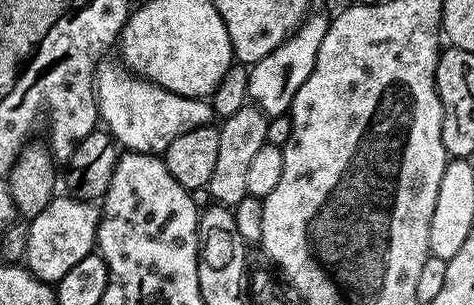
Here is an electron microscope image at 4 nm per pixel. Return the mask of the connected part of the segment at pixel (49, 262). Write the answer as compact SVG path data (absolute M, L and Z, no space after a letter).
M64 194L53 197L46 208L29 221L24 248L25 267L48 285L60 282L78 261L93 253L101 213L99 205L93 201L86 202Z

